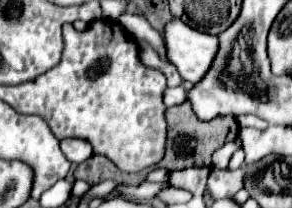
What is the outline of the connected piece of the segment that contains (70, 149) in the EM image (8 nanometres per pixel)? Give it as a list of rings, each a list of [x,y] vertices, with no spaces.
[[[63,139],[61,141],[61,149],[65,153],[65,157],[71,161],[71,163],[83,163],[85,159],[89,159],[93,155],[89,143],[85,141],[77,141],[77,139]]]

